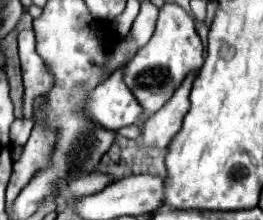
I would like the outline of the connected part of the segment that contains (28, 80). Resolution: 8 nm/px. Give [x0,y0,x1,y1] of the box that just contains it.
[18,31,52,117]

